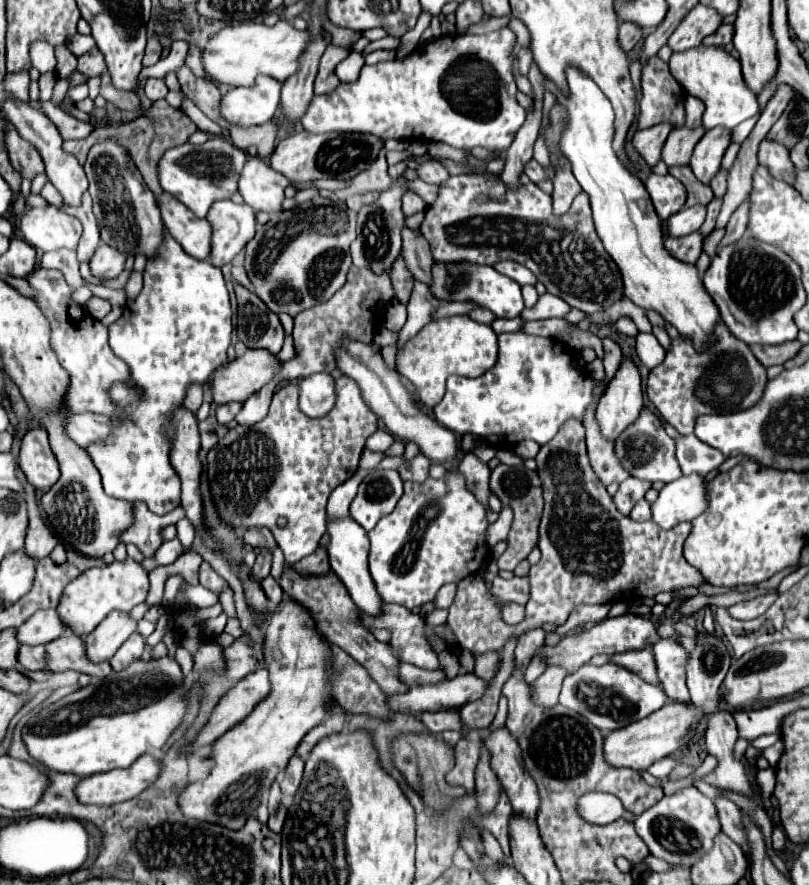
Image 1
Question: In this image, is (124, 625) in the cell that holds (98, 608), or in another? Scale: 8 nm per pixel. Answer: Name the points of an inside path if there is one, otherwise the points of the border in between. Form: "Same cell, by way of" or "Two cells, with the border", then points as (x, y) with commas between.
Two cells, with the border (84, 638), (89, 633), (92, 633), (99, 626), (99, 623), (106, 619), (113, 611), (129, 612)

